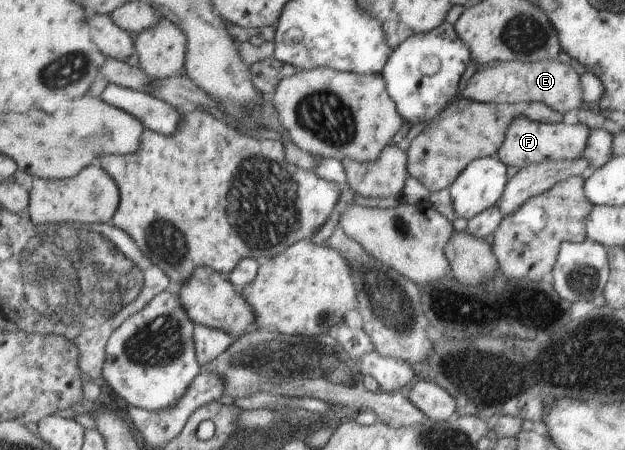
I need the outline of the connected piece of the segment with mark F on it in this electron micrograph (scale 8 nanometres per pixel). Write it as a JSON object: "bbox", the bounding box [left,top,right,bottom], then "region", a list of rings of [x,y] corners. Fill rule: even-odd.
{"bbox":[495,115,591,168],"region":[[[519,115],[508,124],[504,140],[495,156],[506,165],[515,168],[528,167],[531,163],[549,160],[573,160],[583,156],[583,150],[589,141],[591,131],[586,125],[576,123],[542,123]]]}

